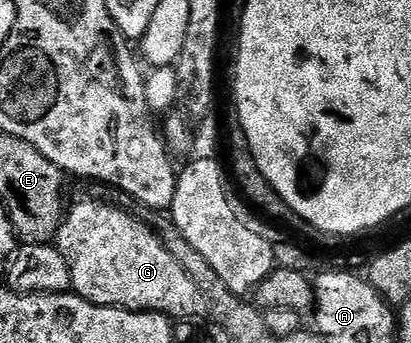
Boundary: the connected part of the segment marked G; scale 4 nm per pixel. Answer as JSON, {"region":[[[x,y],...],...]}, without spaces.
{"region":[[[80,198],[73,206],[71,203],[67,207],[64,222],[60,225],[60,230],[56,234],[54,245],[57,250],[62,252],[66,264],[70,268],[72,290],[79,294],[81,298],[85,298],[87,302],[93,302],[99,306],[116,306],[119,310],[136,310],[139,314],[164,314],[173,320],[188,320],[184,318],[196,318],[199,314],[207,315],[209,313],[208,301],[204,293],[198,288],[198,284],[194,284],[194,280],[190,280],[190,276],[184,271],[182,264],[178,264],[178,260],[161,242],[159,233],[145,219],[144,222],[140,218],[135,218],[132,214],[127,214],[124,210],[119,210],[116,206],[111,206],[108,202],[103,202],[100,198]]]}

